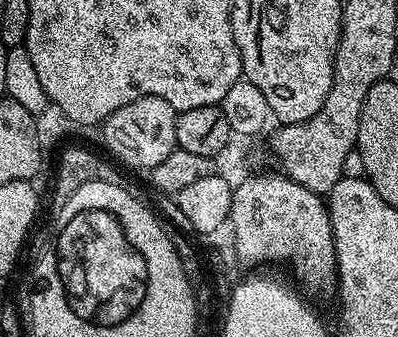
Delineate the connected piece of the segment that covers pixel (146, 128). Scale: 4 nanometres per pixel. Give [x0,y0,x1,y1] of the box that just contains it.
[100,96,177,170]

